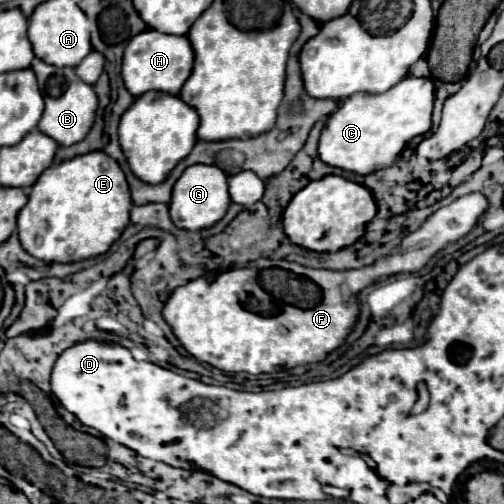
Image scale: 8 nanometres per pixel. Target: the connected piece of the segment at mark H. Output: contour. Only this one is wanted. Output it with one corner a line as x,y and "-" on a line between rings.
143,30
129,40
123,56
123,82
133,96
141,96
145,90
161,90
167,94
179,94
185,78
189,78
193,68
193,48
187,36
161,34
157,30

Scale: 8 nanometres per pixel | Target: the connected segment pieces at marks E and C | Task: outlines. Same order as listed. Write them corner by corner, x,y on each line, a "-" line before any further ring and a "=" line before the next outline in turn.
101,150
51,164
31,186
29,202
17,216
23,248
43,262
79,262
99,256
129,224
131,194
121,166
=
405,76
399,84
383,94
357,92
341,100
339,108
329,116
321,132
319,158
329,166
357,174
369,174
391,166
411,138
429,132
433,98
435,88
431,78

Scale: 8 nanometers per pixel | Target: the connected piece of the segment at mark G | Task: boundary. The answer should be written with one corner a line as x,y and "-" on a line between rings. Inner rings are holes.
193,164
175,182
169,208
171,208
171,218
175,226
187,228
187,230
201,230
219,222
225,216
229,204
231,204
231,198
227,192
227,174
219,166

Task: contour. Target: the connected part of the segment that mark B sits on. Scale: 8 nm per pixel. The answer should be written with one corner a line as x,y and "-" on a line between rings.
37,58
33,60
31,66
37,74
41,94
45,98
45,112
43,112
37,128
43,134
49,134
61,146
71,146
75,142
81,142
85,138
85,134
89,132
93,118
95,118
95,110
97,110
97,94
93,92
93,86
81,82
81,78
77,78
73,68
57,68
57,66
45,64

